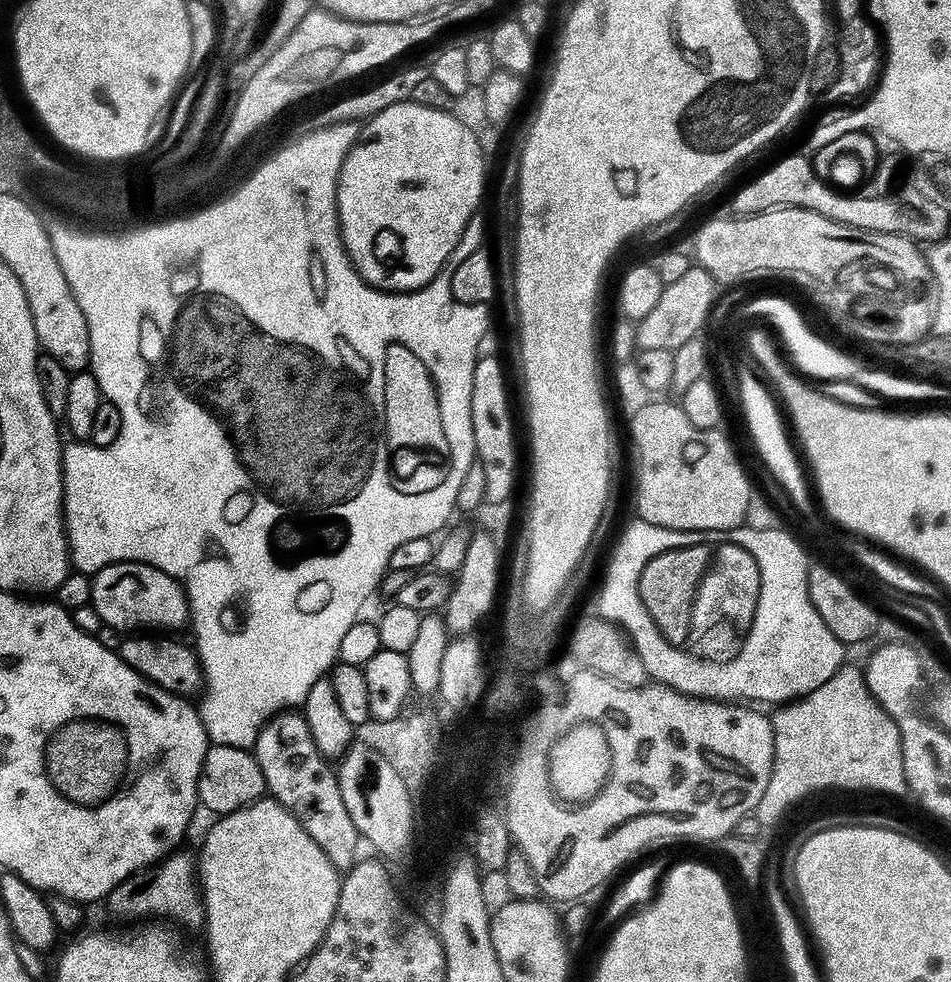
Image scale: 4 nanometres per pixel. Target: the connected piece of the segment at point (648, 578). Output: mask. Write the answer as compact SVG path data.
M707 544L702 546L686 546L675 548L669 552L658 554L640 575L640 597L646 606L648 616L654 618L658 630L668 641L677 646L688 644L690 622L694 618L692 603L699 582L711 562Z

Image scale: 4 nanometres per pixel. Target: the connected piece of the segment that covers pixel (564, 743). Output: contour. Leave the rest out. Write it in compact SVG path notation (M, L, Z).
M578 721L567 728L568 730L564 734L562 732L549 747L546 754L546 771L551 788L560 801L566 804L586 804L593 800L609 781L612 758L608 737L594 722Z

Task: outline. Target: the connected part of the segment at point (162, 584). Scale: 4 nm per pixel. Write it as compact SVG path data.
M136 560L107 564L91 577L93 610L105 629L117 628L120 634L136 634L141 630L168 630L189 623L188 596L170 574Z

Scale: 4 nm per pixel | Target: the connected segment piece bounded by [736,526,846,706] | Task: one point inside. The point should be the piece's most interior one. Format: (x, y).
(790, 651)

